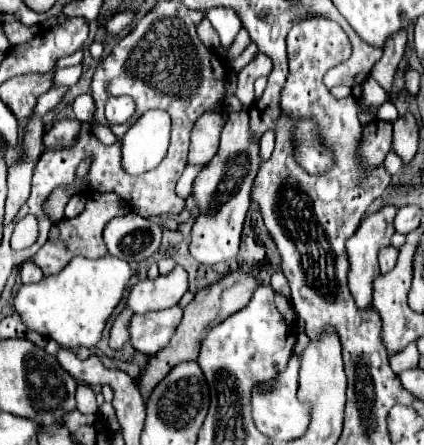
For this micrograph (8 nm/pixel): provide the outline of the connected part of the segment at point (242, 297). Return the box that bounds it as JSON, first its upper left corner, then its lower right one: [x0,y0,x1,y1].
[135,273,257,399]

